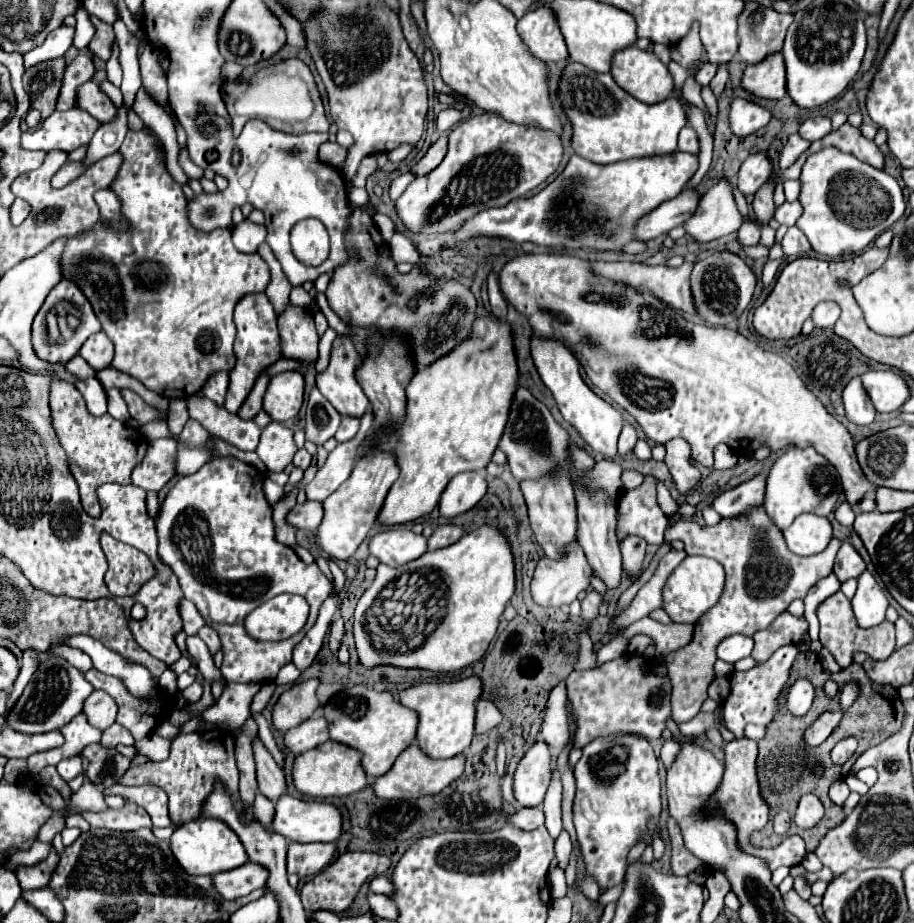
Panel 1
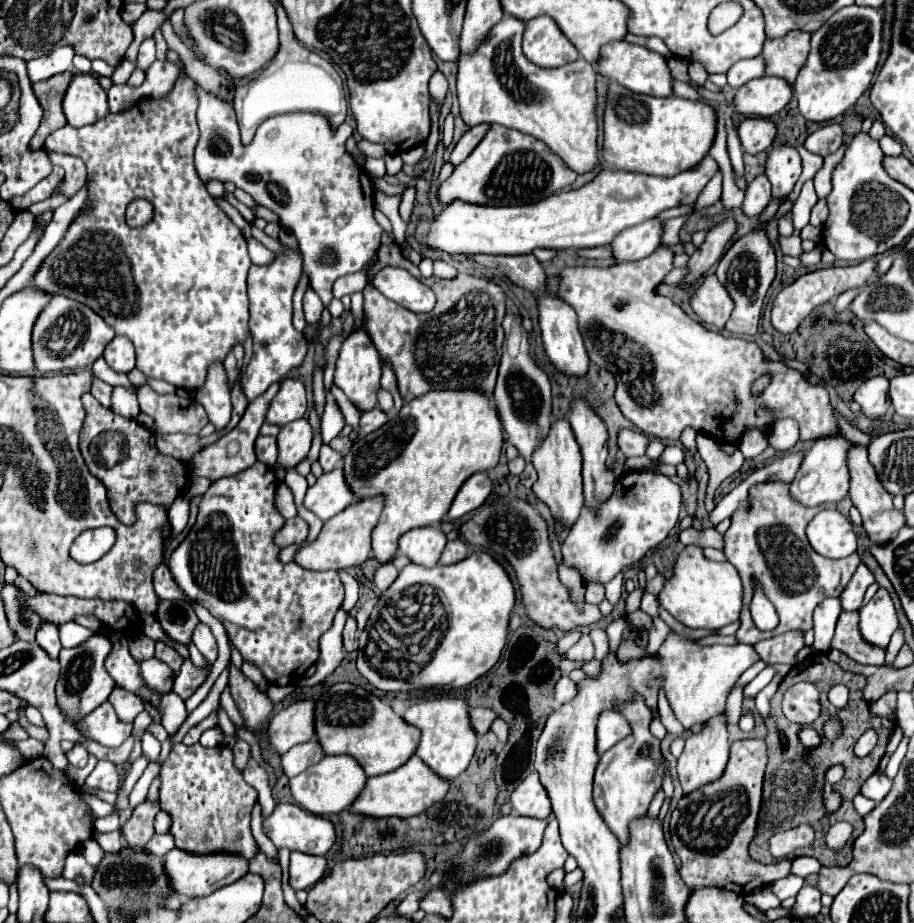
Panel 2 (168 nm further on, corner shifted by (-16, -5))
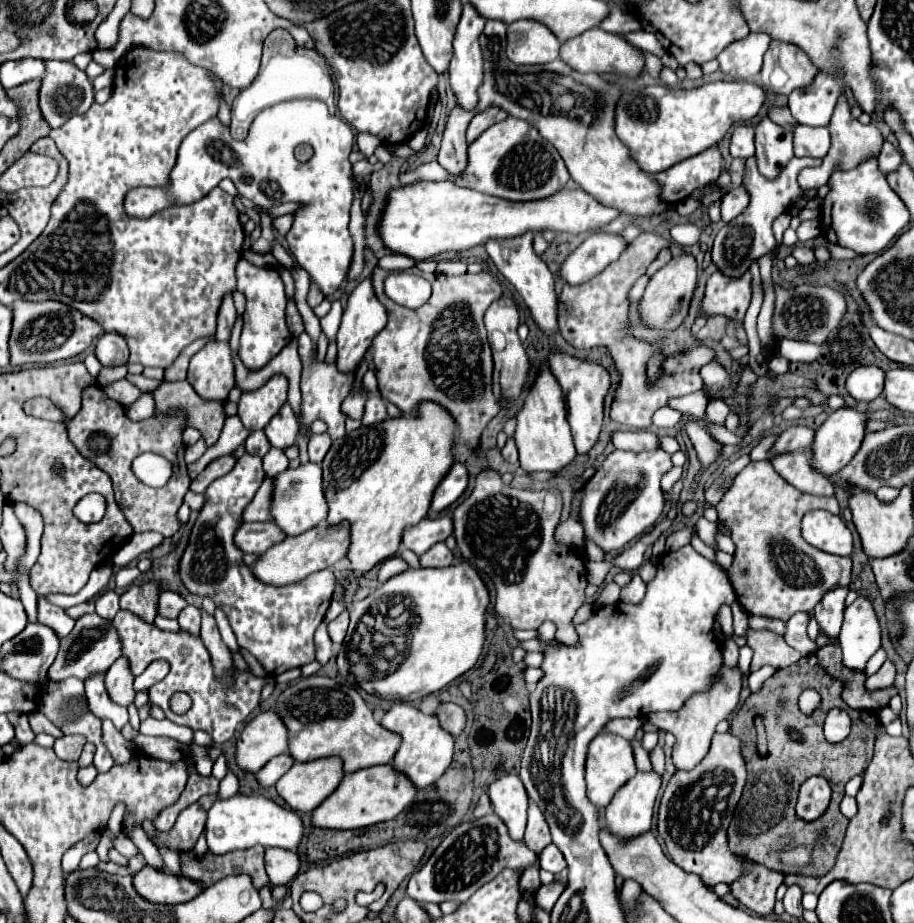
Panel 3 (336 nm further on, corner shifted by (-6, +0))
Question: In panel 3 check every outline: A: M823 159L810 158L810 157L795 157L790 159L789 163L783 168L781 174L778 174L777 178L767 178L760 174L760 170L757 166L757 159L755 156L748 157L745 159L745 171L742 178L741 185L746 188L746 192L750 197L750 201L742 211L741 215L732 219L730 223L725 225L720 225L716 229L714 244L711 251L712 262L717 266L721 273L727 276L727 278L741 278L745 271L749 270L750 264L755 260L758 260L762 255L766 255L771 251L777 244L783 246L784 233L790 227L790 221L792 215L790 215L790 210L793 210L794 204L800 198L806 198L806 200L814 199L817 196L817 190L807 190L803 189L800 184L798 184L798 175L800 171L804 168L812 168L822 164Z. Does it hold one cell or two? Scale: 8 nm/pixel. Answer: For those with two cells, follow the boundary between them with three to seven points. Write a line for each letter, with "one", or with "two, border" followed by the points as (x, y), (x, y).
A: two, border (789, 212), (787, 210), (782, 212), (771, 223), (771, 231), (777, 243)

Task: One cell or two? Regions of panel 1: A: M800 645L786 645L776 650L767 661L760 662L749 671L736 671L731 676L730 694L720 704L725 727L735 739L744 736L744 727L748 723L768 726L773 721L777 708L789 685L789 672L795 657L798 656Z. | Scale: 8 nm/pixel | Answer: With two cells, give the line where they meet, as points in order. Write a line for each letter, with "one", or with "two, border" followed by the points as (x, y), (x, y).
A: one

